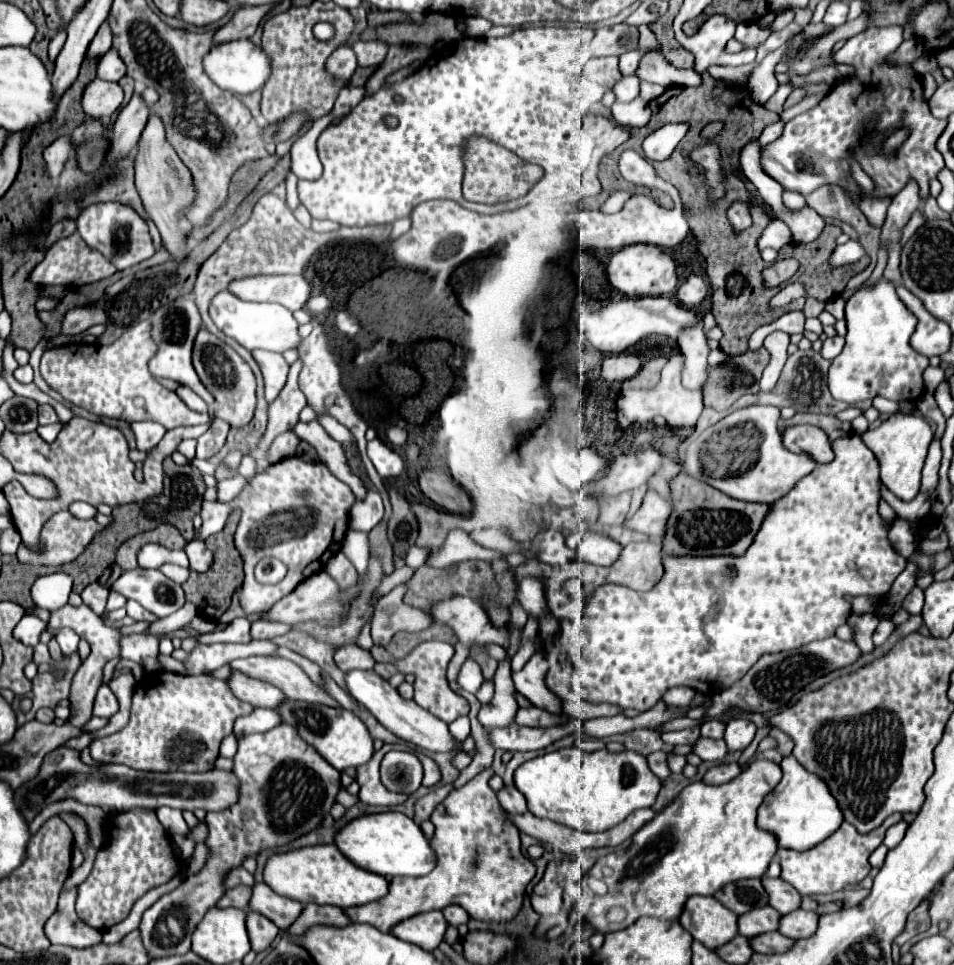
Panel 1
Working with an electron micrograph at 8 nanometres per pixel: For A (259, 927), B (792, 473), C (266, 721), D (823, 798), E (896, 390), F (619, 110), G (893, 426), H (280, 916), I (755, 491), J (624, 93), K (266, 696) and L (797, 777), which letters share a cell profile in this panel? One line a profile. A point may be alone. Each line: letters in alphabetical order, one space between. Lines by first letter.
A
B I
C
D L
E
F
G
H
J
K

